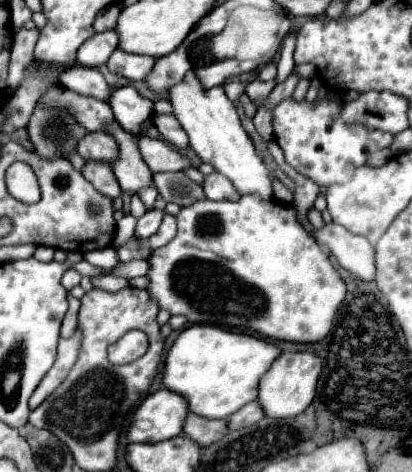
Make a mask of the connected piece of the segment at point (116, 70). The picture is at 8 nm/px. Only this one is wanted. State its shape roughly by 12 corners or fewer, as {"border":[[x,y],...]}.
{"border":[[116,49],[106,65],[114,75],[142,81],[156,59]]}

